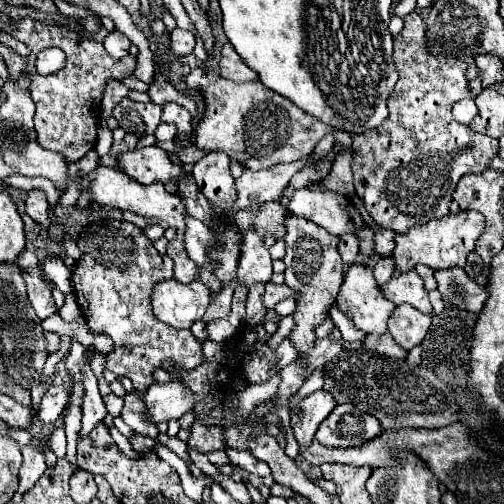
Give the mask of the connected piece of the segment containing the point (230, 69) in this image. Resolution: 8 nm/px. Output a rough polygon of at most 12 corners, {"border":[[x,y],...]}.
{"border":[[221,48],[219,74],[233,82],[257,82],[235,48]]}

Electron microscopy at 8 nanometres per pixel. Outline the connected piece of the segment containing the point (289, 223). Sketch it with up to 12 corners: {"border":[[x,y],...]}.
{"border":[[285,220],[285,284],[299,290],[293,344],[303,356],[343,278],[337,238]]}

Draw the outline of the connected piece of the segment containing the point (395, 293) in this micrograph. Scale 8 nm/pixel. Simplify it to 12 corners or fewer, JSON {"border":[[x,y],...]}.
{"border":[[395,270],[379,290],[393,304],[431,314],[423,280],[415,270]]}

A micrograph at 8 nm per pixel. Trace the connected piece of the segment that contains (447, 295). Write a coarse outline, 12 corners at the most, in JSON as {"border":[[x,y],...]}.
{"border":[[463,268],[435,270],[445,310],[473,310],[487,300],[487,290]]}

